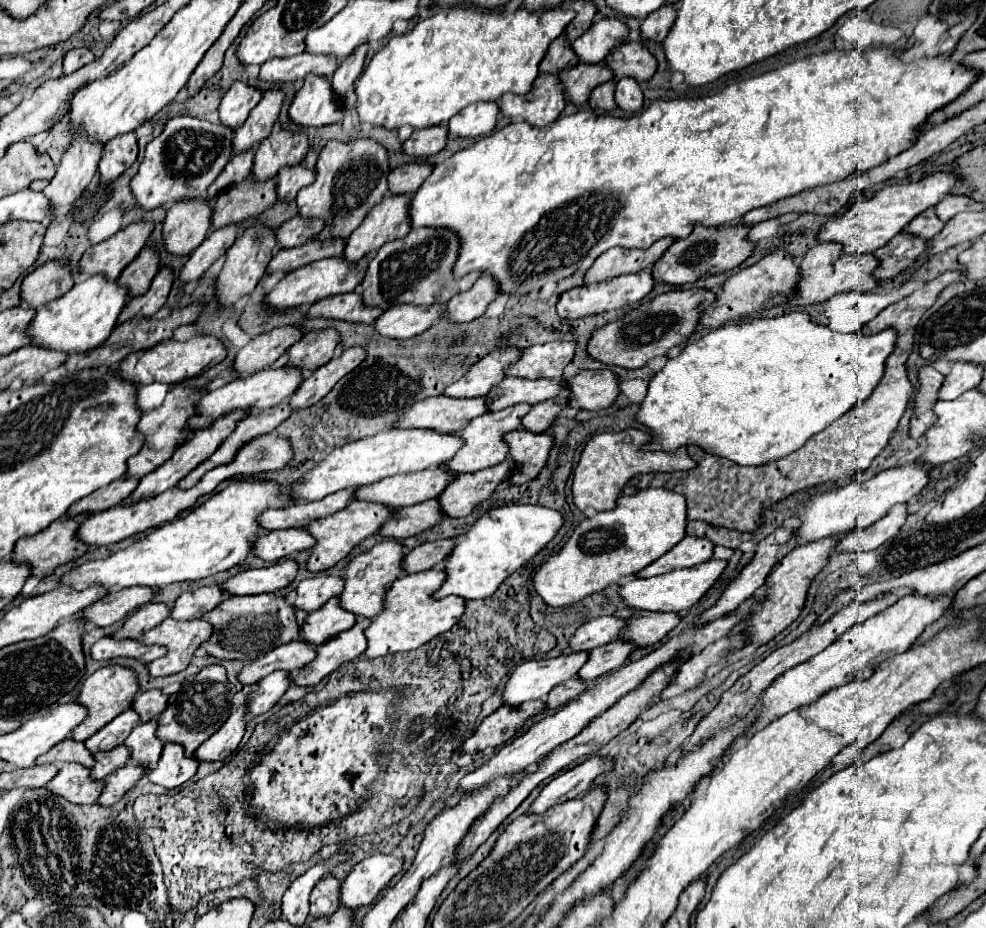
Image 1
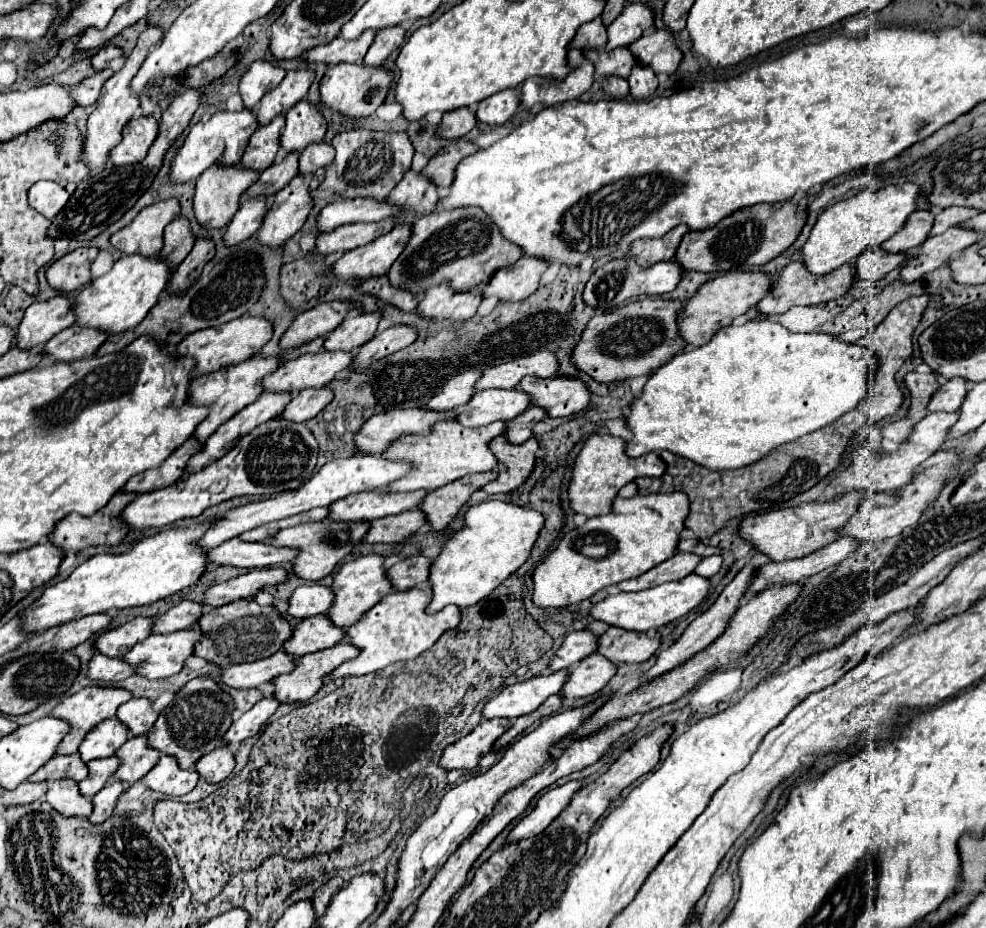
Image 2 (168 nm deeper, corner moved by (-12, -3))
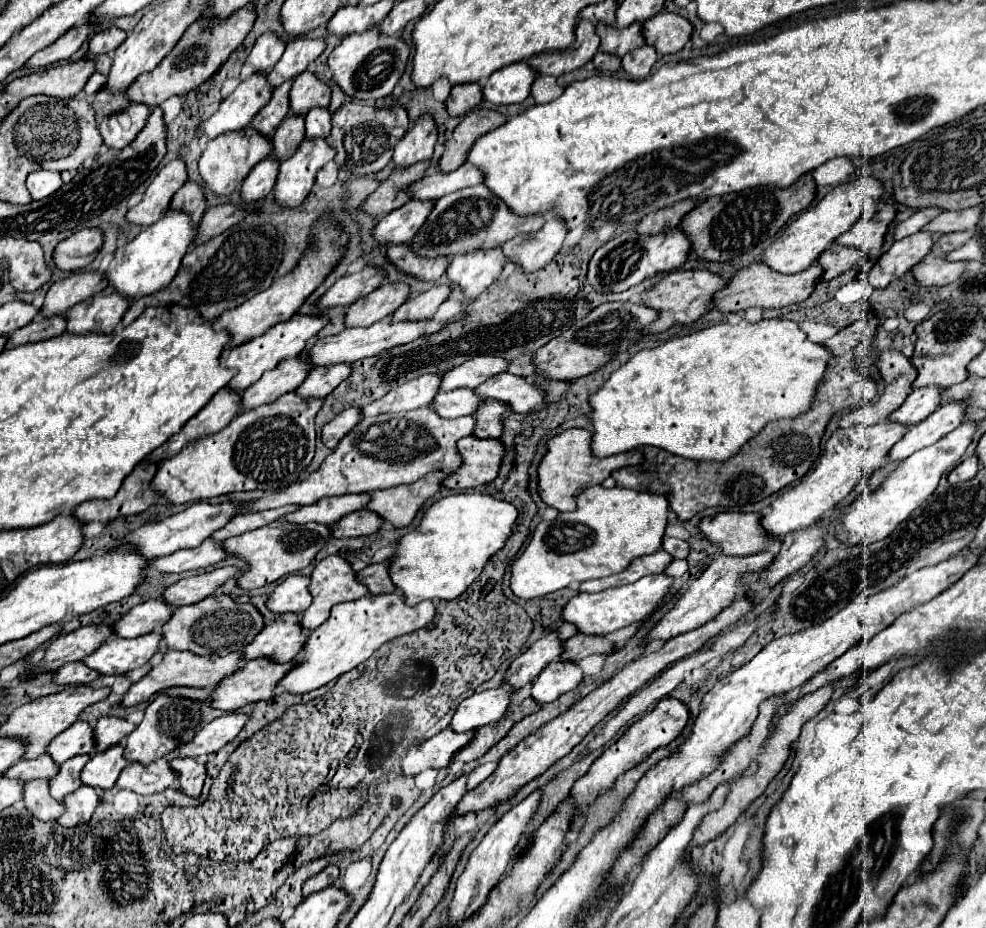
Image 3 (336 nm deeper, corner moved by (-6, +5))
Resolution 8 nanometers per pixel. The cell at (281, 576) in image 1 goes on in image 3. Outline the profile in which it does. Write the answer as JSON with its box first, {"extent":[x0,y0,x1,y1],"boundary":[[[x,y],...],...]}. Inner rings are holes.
{"extent":[162,568,238,608],"boundary":[[[218,568],[218,570],[212,570],[212,572],[198,574],[198,576],[182,578],[178,582],[170,584],[168,588],[164,588],[162,598],[164,598],[166,604],[170,604],[174,608],[200,602],[202,598],[214,594],[218,590],[218,586],[222,586],[236,572],[238,572],[236,568]]]}

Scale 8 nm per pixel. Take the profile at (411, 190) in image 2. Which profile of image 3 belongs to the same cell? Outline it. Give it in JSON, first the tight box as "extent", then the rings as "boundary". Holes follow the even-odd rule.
{"extent":[394,114,438,166],"boundary":[[[422,114],[416,124],[406,132],[402,140],[396,144],[394,162],[396,166],[410,166],[420,160],[428,160],[434,156],[434,144],[438,138],[438,126],[430,114]]]}

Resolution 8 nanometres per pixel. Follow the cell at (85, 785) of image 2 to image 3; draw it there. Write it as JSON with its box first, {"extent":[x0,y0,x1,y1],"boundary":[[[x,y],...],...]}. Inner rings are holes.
{"extent":[48,754,90,802],"boundary":[[[84,754],[84,756],[74,756],[74,758],[66,760],[64,764],[60,764],[58,774],[48,780],[50,796],[54,796],[54,800],[60,802],[62,798],[66,798],[70,792],[74,792],[80,786],[78,776],[88,760],[90,760],[90,756]]]}

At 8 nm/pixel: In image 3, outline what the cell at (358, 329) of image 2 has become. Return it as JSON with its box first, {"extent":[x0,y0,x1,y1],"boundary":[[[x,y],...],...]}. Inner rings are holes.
{"extent":[346,282,410,326],"boundary":[[[404,282],[382,284],[368,296],[348,306],[346,326],[372,326],[384,318],[390,318],[410,296],[410,286]]]}

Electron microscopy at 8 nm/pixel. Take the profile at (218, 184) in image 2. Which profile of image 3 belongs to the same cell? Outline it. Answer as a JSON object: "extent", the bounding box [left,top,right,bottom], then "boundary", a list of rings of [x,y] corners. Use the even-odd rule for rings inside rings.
{"extent":[200,126,272,194],"boundary":[[[246,126],[238,132],[224,132],[216,138],[212,138],[206,146],[206,150],[200,156],[200,174],[204,184],[214,190],[216,194],[230,194],[236,190],[236,186],[248,176],[248,172],[266,156],[272,152],[272,142],[268,136],[260,134],[252,126]]]}

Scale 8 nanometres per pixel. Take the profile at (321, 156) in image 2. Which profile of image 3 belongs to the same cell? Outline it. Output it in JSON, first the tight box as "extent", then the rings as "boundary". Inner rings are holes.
{"extent":[306,108,332,138],"boundary":[[[312,108],[306,114],[306,136],[310,138],[326,138],[332,124],[330,124],[330,110],[328,108]]]}

